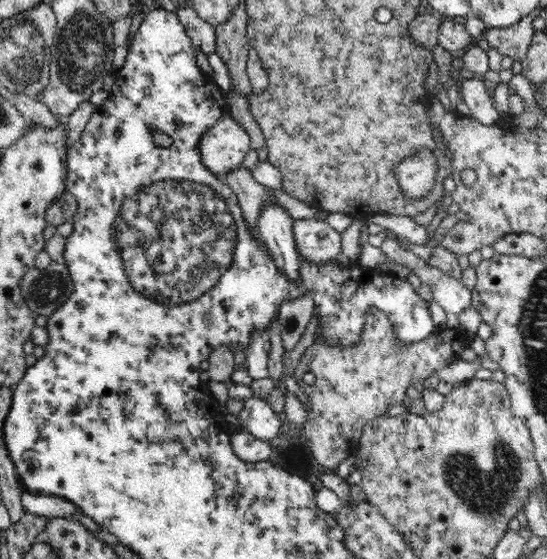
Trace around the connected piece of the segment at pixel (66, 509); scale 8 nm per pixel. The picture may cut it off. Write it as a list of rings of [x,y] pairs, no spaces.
[[[28,491],[22,493],[22,509],[27,516],[45,517],[48,520],[69,518],[77,510],[65,498]]]

